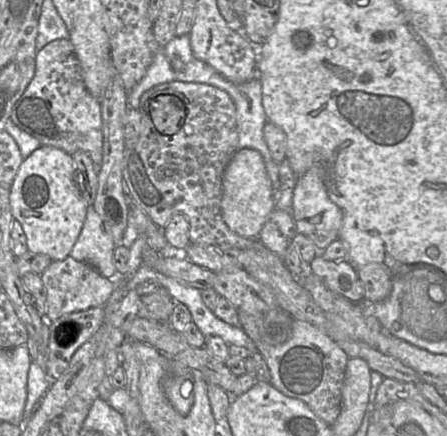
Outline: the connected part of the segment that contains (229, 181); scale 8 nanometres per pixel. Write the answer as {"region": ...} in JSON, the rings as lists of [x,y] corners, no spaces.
{"region":[[[252,148],[238,149],[223,175],[222,215],[228,228],[238,235],[259,239],[260,231],[275,208],[275,191],[262,155]]]}

